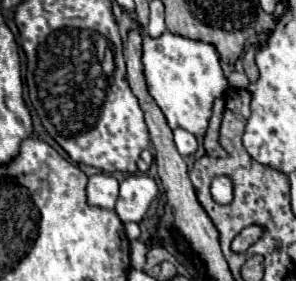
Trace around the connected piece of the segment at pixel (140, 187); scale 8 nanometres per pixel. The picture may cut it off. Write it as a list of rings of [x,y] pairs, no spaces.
[[[130,175],[124,183],[120,183],[120,195],[116,201],[116,215],[122,223],[142,221],[152,199],[158,195],[158,187],[148,175]]]

